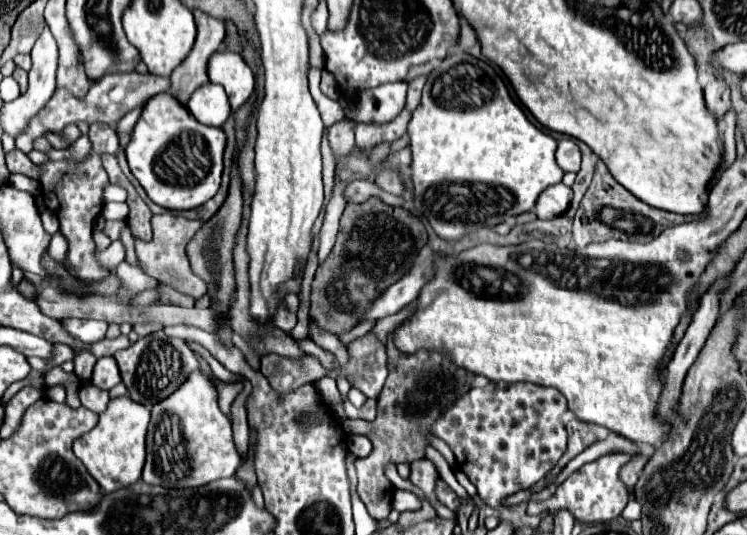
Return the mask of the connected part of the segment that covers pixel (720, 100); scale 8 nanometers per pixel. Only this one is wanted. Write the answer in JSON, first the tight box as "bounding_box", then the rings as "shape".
{"bounding_box":[705,78,731,120],"shape":[[[715,78],[705,86],[705,100],[709,110],[721,120],[725,112],[731,108],[731,98],[729,98],[729,86],[725,84],[723,78]]]}

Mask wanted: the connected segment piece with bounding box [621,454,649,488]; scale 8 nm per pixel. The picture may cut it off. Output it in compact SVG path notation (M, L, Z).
M645 454L633 456L631 462L621 470L621 480L627 484L627 488L633 488L637 484L637 478L639 478L639 474L641 474L641 470L643 470L643 466L645 466L647 460L649 458Z

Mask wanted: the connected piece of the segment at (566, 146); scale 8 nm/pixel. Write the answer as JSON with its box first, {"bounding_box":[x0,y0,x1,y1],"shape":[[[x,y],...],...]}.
{"bounding_box":[557,138,581,172],"shape":[[[563,138],[559,142],[559,148],[557,148],[557,164],[565,172],[577,172],[579,170],[579,166],[581,166],[581,152],[579,152],[579,146],[573,140]]]}

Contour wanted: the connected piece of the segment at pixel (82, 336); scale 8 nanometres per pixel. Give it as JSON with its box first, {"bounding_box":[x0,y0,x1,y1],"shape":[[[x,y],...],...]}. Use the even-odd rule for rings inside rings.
{"bounding_box":[61,318,107,342],"shape":[[[66,318],[61,325],[71,336],[83,342],[97,342],[105,338],[107,332],[107,322],[95,319]]]}

